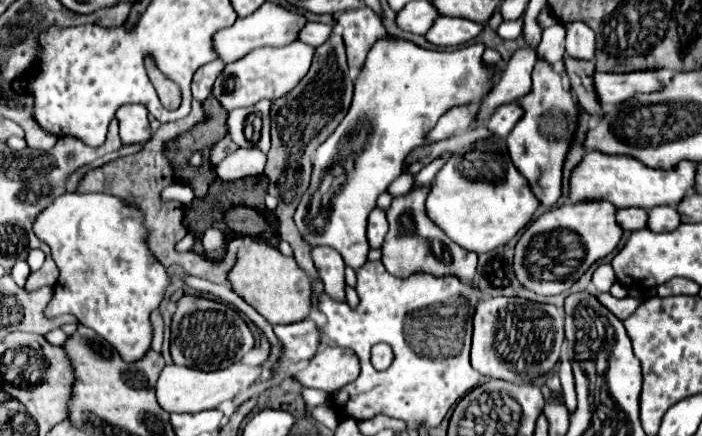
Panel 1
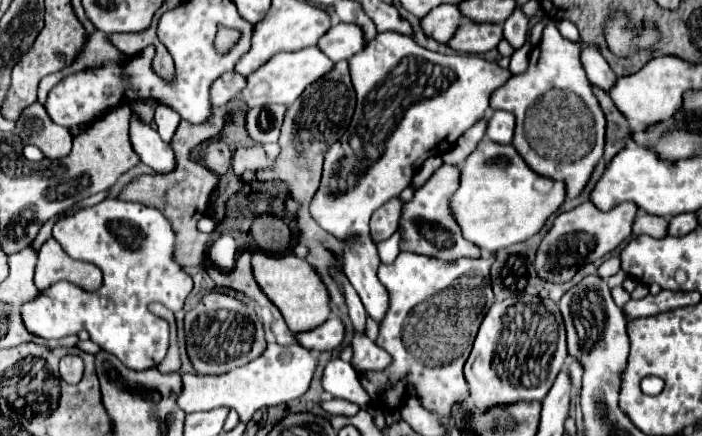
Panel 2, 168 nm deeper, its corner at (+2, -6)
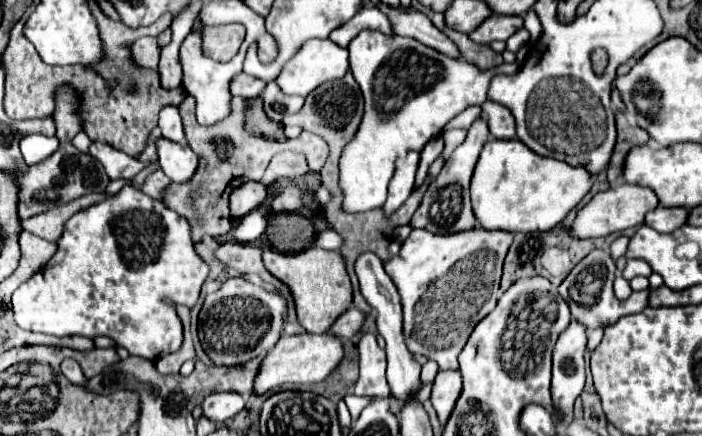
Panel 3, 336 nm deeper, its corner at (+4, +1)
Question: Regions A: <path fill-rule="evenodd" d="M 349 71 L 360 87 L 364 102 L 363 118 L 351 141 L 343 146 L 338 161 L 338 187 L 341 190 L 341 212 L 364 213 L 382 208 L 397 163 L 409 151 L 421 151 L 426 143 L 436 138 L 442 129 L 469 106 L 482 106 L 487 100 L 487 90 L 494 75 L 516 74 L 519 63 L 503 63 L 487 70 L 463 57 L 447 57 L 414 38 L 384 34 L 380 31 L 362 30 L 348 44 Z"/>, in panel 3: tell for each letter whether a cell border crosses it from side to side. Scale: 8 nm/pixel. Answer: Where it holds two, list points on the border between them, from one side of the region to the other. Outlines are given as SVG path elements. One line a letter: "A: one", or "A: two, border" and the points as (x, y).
A: one

